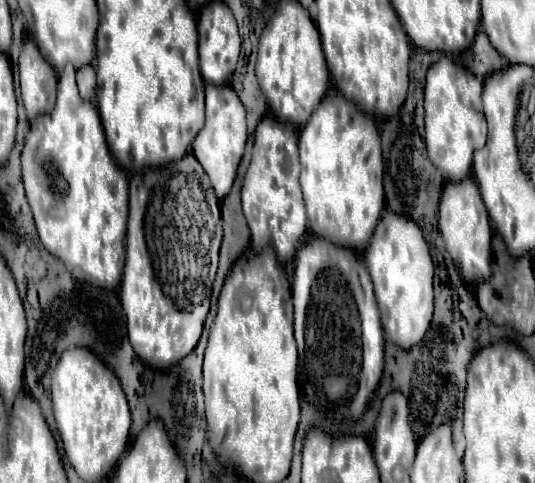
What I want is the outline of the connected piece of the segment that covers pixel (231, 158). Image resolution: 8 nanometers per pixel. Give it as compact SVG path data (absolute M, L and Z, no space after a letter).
M206 84L206 124L202 132L194 138L192 152L196 154L202 168L208 172L218 198L224 198L232 188L238 164L244 154L246 136L246 112L234 88L230 84L222 84L222 88Z

